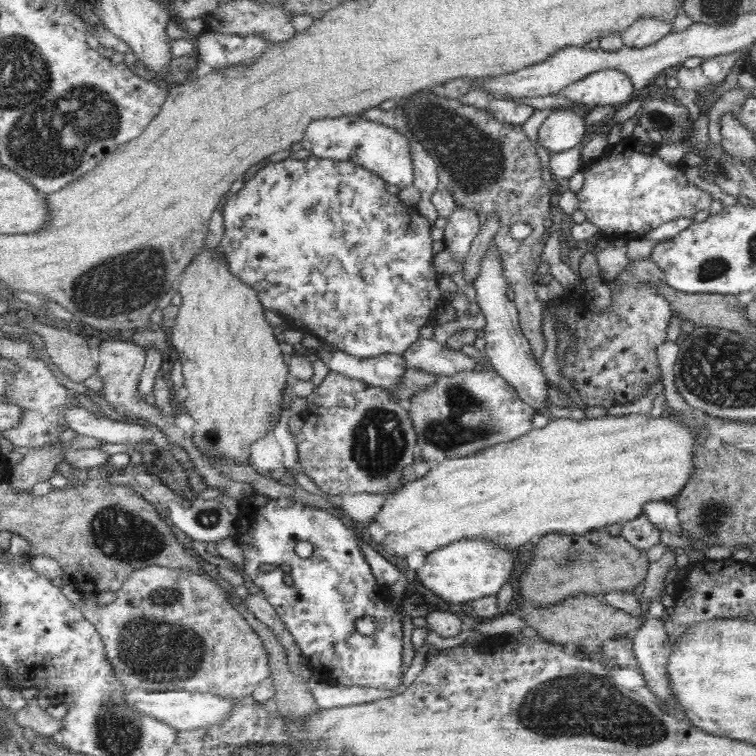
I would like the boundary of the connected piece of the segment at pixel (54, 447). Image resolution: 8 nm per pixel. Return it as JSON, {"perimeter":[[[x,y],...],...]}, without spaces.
{"perimeter":[[[78,435],[77,439],[69,443],[56,441],[54,444],[30,450],[23,456],[23,459],[9,472],[8,485],[12,491],[24,494],[29,493],[39,482],[50,480],[56,464],[62,461],[60,450],[68,448],[97,448],[101,442],[96,438]]]}

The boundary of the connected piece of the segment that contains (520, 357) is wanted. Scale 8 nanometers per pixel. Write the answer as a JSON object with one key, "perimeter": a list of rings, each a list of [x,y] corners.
{"perimeter":[[[493,244],[486,256],[484,256],[484,260],[482,260],[480,274],[474,284],[474,288],[477,290],[476,301],[480,304],[481,312],[485,317],[485,348],[483,352],[488,356],[488,361],[491,363],[493,370],[506,379],[506,382],[516,390],[519,398],[524,403],[530,405],[535,412],[543,414],[544,412],[548,412],[548,409],[552,406],[547,400],[550,385],[544,371],[542,371],[542,367],[540,367],[539,361],[533,355],[529,340],[521,330],[518,310],[514,303],[506,296],[507,287],[506,279],[504,279],[502,273],[503,264],[499,260],[497,252],[492,252],[492,250],[494,250]]]}

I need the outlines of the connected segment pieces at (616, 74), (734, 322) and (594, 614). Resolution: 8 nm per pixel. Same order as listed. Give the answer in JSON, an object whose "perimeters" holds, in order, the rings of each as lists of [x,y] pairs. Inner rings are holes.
{"perimeters":[[[[606,69],[576,80],[558,94],[574,104],[582,103],[589,107],[616,104],[619,107],[633,98],[633,90],[631,78],[625,72]]],[[[660,280],[656,284],[656,293],[668,301],[672,316],[677,316],[681,322],[693,323],[695,327],[718,327],[740,334],[748,335],[751,324],[746,319],[747,304],[736,299],[735,295],[713,293],[689,293],[672,288],[666,281]]],[[[580,596],[580,598],[568,598],[562,604],[556,604],[548,610],[537,610],[528,607],[528,604],[520,604],[521,609],[517,611],[526,618],[531,628],[538,631],[543,641],[567,646],[569,649],[573,643],[578,642],[584,636],[582,653],[588,656],[598,657],[602,653],[602,643],[607,640],[626,637],[630,630],[639,629],[640,618],[634,617],[624,610],[598,602],[592,596]]]]}

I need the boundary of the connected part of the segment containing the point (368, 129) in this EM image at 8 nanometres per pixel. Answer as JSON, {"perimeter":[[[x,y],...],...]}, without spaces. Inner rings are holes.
{"perimeter":[[[359,114],[316,120],[308,126],[301,141],[302,147],[309,150],[314,157],[336,162],[352,162],[399,190],[412,187],[415,178],[410,143],[410,140],[394,127],[365,120]]]}

